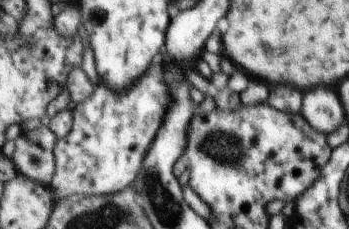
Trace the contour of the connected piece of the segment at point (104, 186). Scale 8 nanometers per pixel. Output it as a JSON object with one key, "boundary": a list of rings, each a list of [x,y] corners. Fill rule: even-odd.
{"boundary":[[[153,64],[147,74],[124,93],[126,94],[113,92],[106,86],[97,84],[92,97],[86,98],[72,110],[72,131],[65,138],[59,139],[55,147],[57,168],[50,187],[59,199],[76,195],[110,196],[124,192],[137,179],[170,105],[170,90],[162,65]]]}

